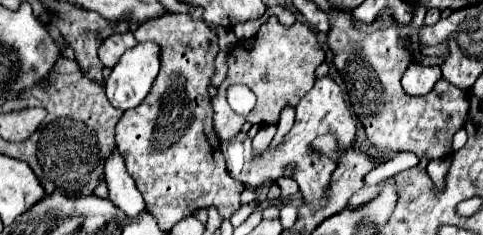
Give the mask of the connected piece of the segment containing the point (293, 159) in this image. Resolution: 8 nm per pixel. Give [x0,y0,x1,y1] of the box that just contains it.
[221,77,357,207]

